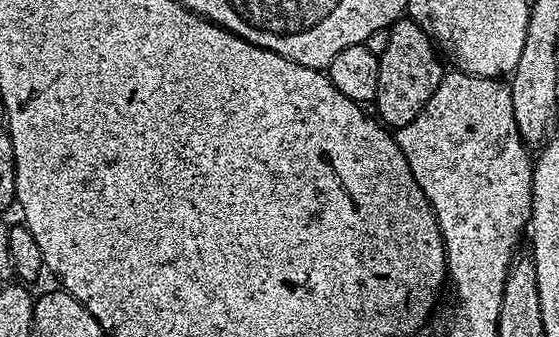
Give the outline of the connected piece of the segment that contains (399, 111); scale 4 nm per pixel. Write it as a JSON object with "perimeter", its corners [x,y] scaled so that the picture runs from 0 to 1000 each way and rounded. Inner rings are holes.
{"perimeter":[[[710,56],[694,83],[694,95],[698,122],[691,131],[691,157],[678,163],[680,214],[669,320],[673,318],[671,338],[678,362],[696,380],[714,383],[741,359],[741,347],[748,347],[748,335],[775,285],[798,211],[794,199],[787,202],[789,166],[784,160],[782,131],[735,56]]]}

